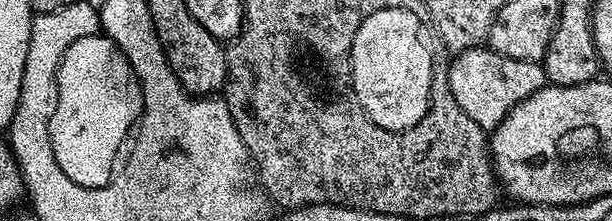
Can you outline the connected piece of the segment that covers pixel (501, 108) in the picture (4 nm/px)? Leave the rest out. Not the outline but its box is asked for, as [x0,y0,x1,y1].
[445,48,545,132]

